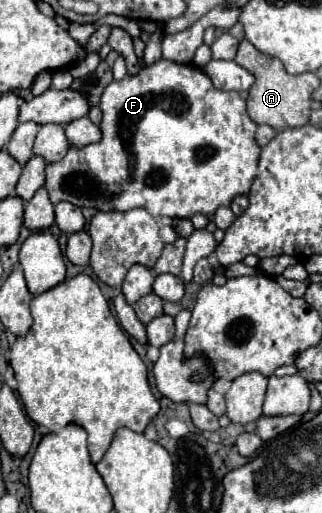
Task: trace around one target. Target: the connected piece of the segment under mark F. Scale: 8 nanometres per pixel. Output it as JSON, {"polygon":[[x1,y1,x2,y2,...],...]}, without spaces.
{"polygon":[[158,60,150,66,142,66,138,74,128,74,124,80,120,82,112,82,102,98,100,98,100,110,102,110,102,140,98,144,90,144,90,146,70,146,68,154,46,166,46,190,50,194,50,200,54,204,66,200,78,208,96,208,98,212,110,212,110,210,132,210,132,208,144,208,148,210,154,218,192,218,194,214,214,214,220,206,230,206,232,198,238,194,248,194,250,186,258,174,258,160,260,160,260,146,254,138,258,124,252,122,248,118,246,112,246,102,240,98,238,92,226,92,226,90,218,90,214,88,212,80,204,74,202,68,192,66,192,64,176,64,176,62,168,62,168,60]]}

